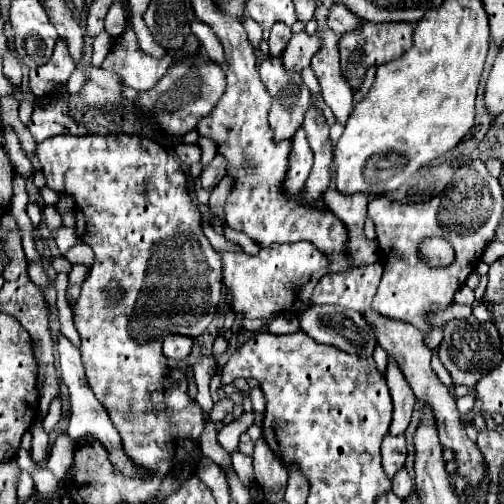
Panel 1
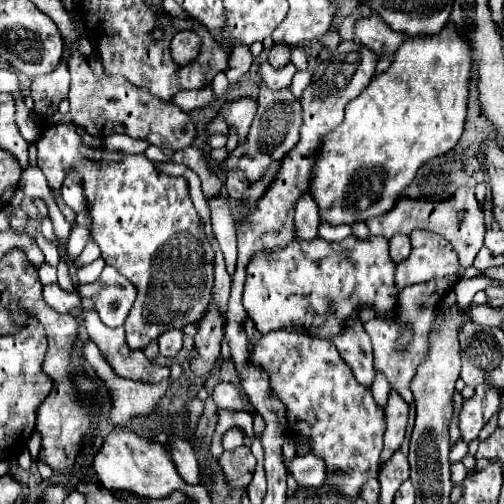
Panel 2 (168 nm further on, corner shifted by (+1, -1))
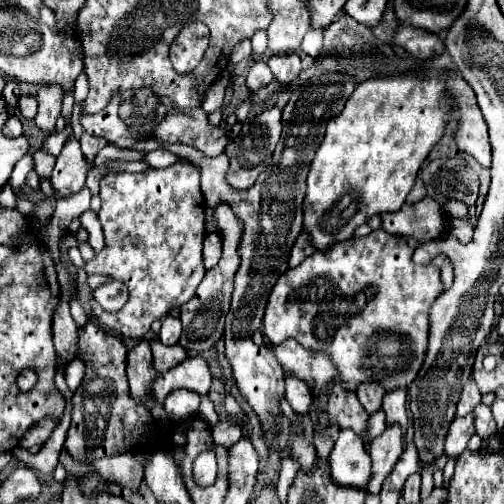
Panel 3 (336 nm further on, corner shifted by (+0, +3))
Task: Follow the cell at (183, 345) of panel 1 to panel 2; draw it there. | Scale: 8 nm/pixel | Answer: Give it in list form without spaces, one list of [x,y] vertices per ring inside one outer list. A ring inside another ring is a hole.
[[[165,331],[161,337],[159,337],[159,353],[163,357],[175,357],[183,347],[183,333],[181,331]]]

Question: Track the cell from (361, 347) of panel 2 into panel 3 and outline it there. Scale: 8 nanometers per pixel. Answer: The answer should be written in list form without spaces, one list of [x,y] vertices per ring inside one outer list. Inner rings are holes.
[[[376,381],[372,383],[360,383],[356,389],[356,395],[360,399],[360,403],[364,405],[364,409],[368,413],[376,413],[382,405],[382,397],[384,397],[384,387]]]

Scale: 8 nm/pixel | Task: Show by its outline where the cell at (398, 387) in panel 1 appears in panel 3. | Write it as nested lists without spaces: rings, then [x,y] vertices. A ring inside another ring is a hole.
[[[400,425],[386,427],[386,431],[370,443],[368,453],[372,457],[372,483],[368,483],[368,491],[372,493],[380,491],[382,481],[396,465],[400,451],[402,451],[402,427]]]

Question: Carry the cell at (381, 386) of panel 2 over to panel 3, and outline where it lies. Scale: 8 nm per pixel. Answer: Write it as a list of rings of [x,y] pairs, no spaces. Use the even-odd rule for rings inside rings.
[[[380,409],[378,413],[370,415],[370,423],[368,423],[370,439],[374,439],[376,435],[380,435],[380,431],[384,431],[384,427],[386,427],[386,413],[384,413],[384,409]]]

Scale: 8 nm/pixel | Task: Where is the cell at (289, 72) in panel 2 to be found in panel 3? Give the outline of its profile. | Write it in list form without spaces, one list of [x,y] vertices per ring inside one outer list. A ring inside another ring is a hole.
[[[258,61],[258,63],[254,63],[254,65],[250,67],[248,77],[246,77],[246,85],[248,85],[252,91],[256,91],[256,89],[268,85],[272,79],[274,79],[274,75],[272,75],[272,71],[268,69],[268,65],[266,65],[264,61]]]

